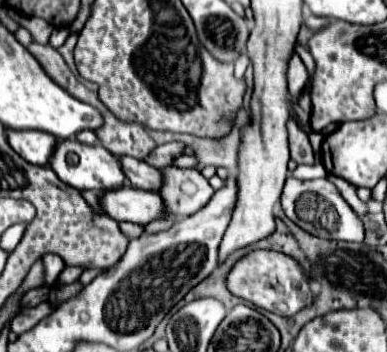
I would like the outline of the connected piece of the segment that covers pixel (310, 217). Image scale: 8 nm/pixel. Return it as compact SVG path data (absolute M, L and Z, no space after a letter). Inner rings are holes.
M288 176L286 188L284 188L284 214L292 222L296 222L302 230L306 230L318 238L344 240L344 242L362 242L364 240L362 220L354 214L354 210L346 204L346 200L340 196L336 186L328 178L302 182L302 180Z

